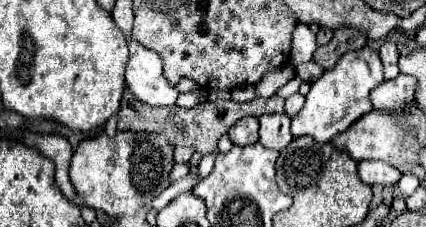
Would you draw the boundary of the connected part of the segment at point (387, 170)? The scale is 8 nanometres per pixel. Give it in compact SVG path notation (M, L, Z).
M376 159L360 161L358 175L368 185L390 185L390 183L398 183L398 179L402 177L398 169L394 169L392 165L384 161L376 161Z

